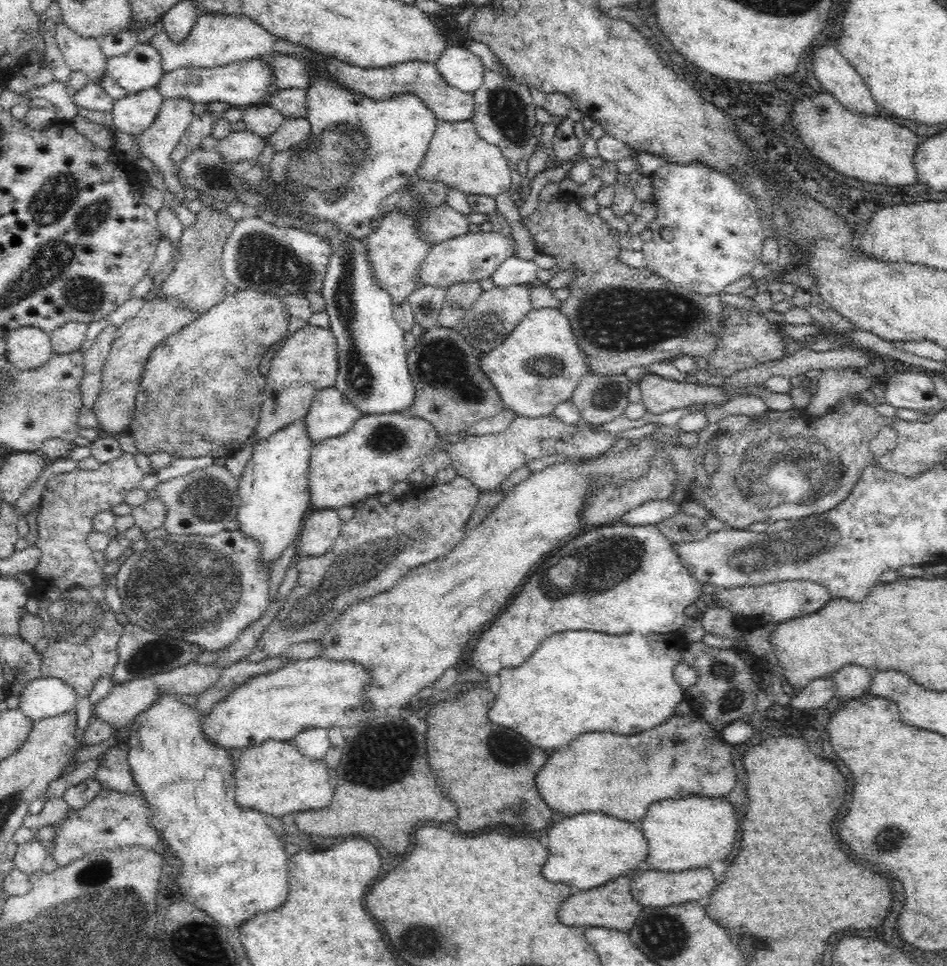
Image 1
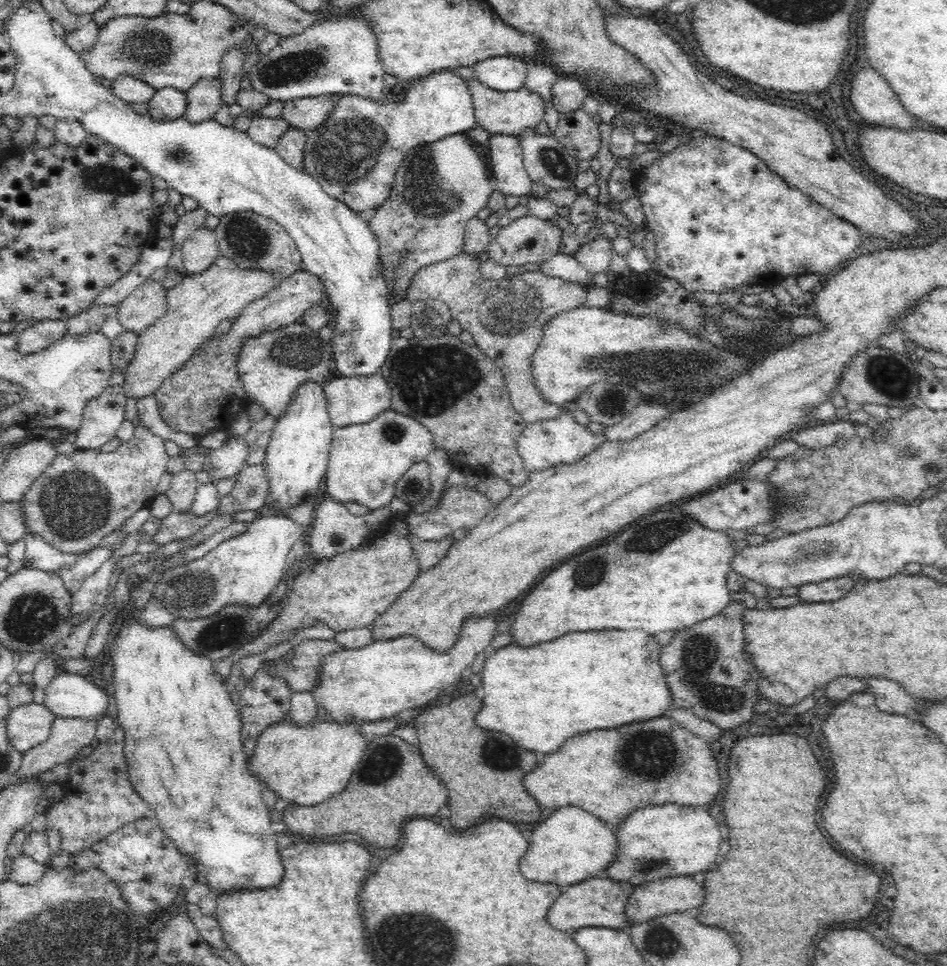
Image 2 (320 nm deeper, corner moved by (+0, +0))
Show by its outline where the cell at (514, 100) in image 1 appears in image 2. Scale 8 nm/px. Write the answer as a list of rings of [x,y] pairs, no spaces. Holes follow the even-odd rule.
[[[532,129],[522,132],[518,139],[520,139],[522,155],[524,155],[524,167],[533,182],[542,184],[548,190],[576,189],[574,182],[579,174],[579,161],[558,143],[555,136],[540,136]]]

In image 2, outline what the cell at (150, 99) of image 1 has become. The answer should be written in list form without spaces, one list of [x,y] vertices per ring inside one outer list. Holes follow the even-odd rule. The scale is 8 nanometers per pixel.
[[[164,87],[156,89],[150,106],[148,116],[156,122],[172,121],[183,118],[186,112],[186,94],[177,88]]]

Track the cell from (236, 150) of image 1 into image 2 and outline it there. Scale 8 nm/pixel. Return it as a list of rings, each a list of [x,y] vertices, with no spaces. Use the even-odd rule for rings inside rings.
[[[261,114],[251,115],[251,124],[248,128],[248,136],[254,142],[258,142],[261,146],[275,149],[276,144],[286,132],[294,129],[286,119],[281,117],[265,118]]]

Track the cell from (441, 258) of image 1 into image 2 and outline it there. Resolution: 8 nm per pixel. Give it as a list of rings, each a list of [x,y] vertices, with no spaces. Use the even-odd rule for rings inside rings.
[[[530,214],[522,216],[509,223],[506,228],[500,230],[500,234],[494,240],[491,240],[487,249],[488,256],[504,266],[520,266],[528,262],[543,263],[560,253],[562,234],[564,234],[563,230],[548,219],[544,220]]]

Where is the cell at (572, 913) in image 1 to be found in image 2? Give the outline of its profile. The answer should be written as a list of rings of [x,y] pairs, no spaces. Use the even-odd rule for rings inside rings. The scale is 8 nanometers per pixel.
[[[608,878],[584,880],[580,884],[574,884],[574,886],[568,886],[566,890],[562,890],[558,900],[550,906],[546,920],[552,928],[558,928],[558,930],[576,930],[576,928],[584,927],[624,930],[624,928],[629,928],[626,926],[624,910],[626,910],[626,902],[628,902],[628,896],[632,894],[632,890],[634,890],[632,884],[614,882]]]

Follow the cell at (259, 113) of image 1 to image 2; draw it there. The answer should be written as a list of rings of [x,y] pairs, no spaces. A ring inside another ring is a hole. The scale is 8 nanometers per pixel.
[[[328,94],[316,97],[288,100],[284,104],[282,118],[286,119],[294,129],[304,132],[319,128],[326,122],[334,108],[342,100],[342,94]]]

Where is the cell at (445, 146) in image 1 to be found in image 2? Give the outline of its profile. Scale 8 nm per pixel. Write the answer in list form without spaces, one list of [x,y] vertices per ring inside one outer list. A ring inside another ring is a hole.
[[[509,135],[490,136],[490,164],[496,178],[496,191],[505,195],[530,196],[532,179],[524,167],[520,139]]]

